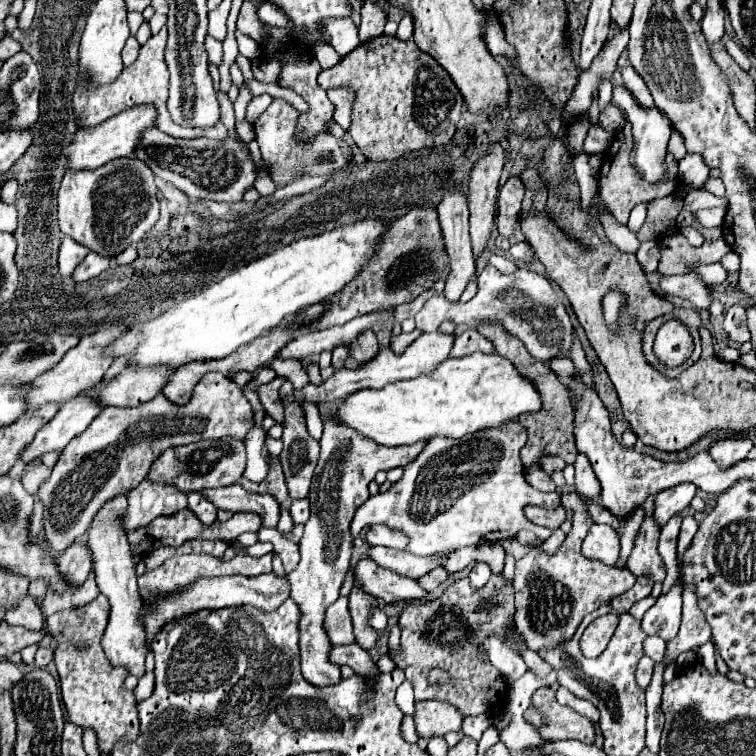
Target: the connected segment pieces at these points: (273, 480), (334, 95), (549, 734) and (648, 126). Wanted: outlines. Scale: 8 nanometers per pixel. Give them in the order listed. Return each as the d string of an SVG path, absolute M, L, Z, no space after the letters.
M269 458L269 474L265 482L249 482L249 480L241 480L241 486L249 492L276 492L274 497L281 506L287 507L291 500L289 498L287 484L283 478L283 470L279 466L277 458Z
M347 87L331 88L327 91L329 100L335 104L335 122L343 128L349 130L349 122L351 122L351 112L353 112L353 96L354 92Z
M533 700L533 706L541 708L549 718L549 724L539 730L545 740L579 740L583 744L595 740L591 722L583 720L575 710L561 706L555 700Z
M625 86L613 88L613 102L627 112L629 122L633 126L633 142L635 144L633 144L633 152L631 152L631 166L643 176L643 180L647 180L651 184L667 180L669 168L665 164L665 152L667 152L669 138L671 138L671 128L669 128L669 120L665 120L665 114L659 108L651 108L651 110L641 108Z

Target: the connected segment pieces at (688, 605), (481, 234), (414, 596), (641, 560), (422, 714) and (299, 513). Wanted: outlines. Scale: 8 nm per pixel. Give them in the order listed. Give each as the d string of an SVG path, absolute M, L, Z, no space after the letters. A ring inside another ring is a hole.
M693 584L685 586L683 590L683 620L679 634L667 642L667 656L675 658L681 650L691 650L711 640L711 628L705 620L705 614L697 606L697 594Z
M493 144L487 150L487 156L475 164L469 178L469 210L471 210L471 240L475 258L485 250L485 242L493 230L493 210L497 184L501 176L503 154L501 146Z
M361 560L355 568L355 574L357 574L359 586L367 594L381 598L387 604L393 604L399 600L425 600L429 594L419 586L415 578L401 576L393 570L381 568L373 560Z
M645 518L641 532L635 540L635 548L627 562L627 568L635 576L647 576L655 582L665 580L665 564L657 552L657 542L659 542L659 528L653 524L653 518Z
M423 700L415 702L415 726L421 738L443 736L447 732L461 732L463 714L449 702Z
M293 500L289 512L291 512L293 524L305 524L309 520L309 502L307 500Z

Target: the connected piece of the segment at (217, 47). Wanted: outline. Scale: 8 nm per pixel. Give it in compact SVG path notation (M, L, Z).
M207 35L204 46L208 54L209 62L219 66L223 57L222 43Z

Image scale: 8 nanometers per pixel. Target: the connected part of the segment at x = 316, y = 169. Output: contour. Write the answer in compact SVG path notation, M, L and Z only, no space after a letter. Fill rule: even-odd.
M273 100L273 104L261 114L261 118L255 122L255 140L259 142L261 156L265 162L271 164L271 178L275 184L287 184L301 176L325 176L339 168L345 168L349 164L351 148L331 134L321 134L311 144L297 142L295 140L295 126L297 126L299 112L289 106L285 100Z

